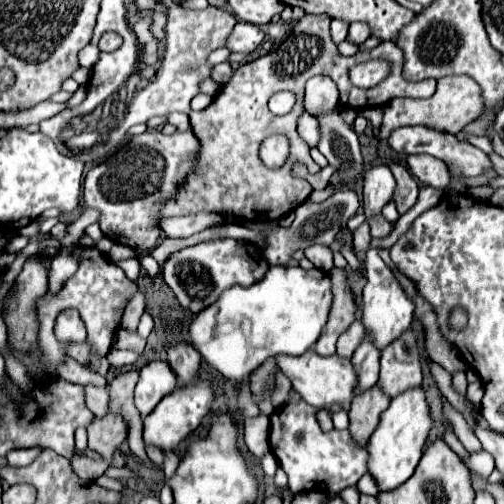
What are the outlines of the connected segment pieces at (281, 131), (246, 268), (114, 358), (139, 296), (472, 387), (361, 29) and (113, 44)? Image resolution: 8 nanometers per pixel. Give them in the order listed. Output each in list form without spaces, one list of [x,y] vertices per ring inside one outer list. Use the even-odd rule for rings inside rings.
[[[305,15],[295,23],[293,33],[279,45],[277,51],[263,55],[251,63],[241,65],[229,83],[221,87],[215,101],[201,113],[191,113],[191,127],[195,137],[199,139],[199,155],[195,159],[193,173],[187,175],[177,187],[175,199],[161,203],[159,213],[163,217],[189,215],[197,211],[213,211],[213,213],[235,213],[251,223],[265,223],[281,219],[283,215],[295,211],[313,191],[313,187],[303,179],[291,177],[291,167],[295,161],[307,165],[309,173],[319,173],[321,167],[311,159],[309,145],[299,139],[297,133],[297,117],[303,107],[299,105],[287,117],[277,117],[267,109],[267,99],[281,89],[289,89],[303,97],[305,81],[313,75],[329,75],[341,91],[341,105],[355,107],[381,107],[391,99],[409,97],[409,99],[429,99],[435,93],[435,81],[427,79],[421,83],[411,83],[403,79],[403,51],[395,47],[391,41],[379,43],[371,53],[355,53],[353,57],[343,57],[337,51],[337,45],[329,35],[329,15]],[[367,59],[387,59],[391,63],[391,75],[377,83],[371,89],[359,89],[349,81],[349,69],[355,63],[363,63]],[[271,135],[285,135],[289,139],[289,157],[279,171],[271,171],[259,159],[261,143]]]
[[[215,239],[215,241],[201,241],[197,245],[185,247],[175,251],[161,267],[163,281],[173,289],[175,297],[179,299],[181,307],[191,311],[193,315],[203,311],[207,305],[215,303],[219,295],[233,285],[251,287],[267,273],[269,263],[263,259],[263,249],[251,241],[243,239]]]
[[[111,349],[111,351],[107,353],[107,359],[109,359],[111,367],[119,369],[119,367],[129,367],[129,365],[139,363],[141,357],[139,357],[137,353],[133,353],[133,351],[115,351],[115,349]]]
[[[139,289],[135,293],[135,297],[131,299],[131,303],[127,305],[123,317],[121,317],[121,327],[127,329],[127,331],[135,331],[137,323],[139,323],[139,317],[141,317],[143,311],[145,311],[145,297],[143,297],[143,291]]]
[[[475,381],[475,383],[469,383],[467,387],[467,397],[473,405],[481,405],[481,399],[483,399],[483,383],[481,381]]]
[[[353,23],[353,25],[349,27],[347,41],[355,43],[355,45],[361,45],[367,37],[369,37],[369,27],[367,27],[367,25],[363,25],[363,23]]]
[[[103,33],[99,41],[101,51],[115,51],[119,45],[121,45],[121,37],[117,33]]]

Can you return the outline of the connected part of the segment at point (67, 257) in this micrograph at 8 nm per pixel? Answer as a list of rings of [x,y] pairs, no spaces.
[[[61,253],[61,257],[53,259],[51,263],[51,287],[49,289],[59,289],[59,285],[75,271],[75,259],[71,257],[71,253]]]

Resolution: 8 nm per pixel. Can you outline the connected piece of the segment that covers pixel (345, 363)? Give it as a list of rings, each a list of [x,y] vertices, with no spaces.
[[[309,349],[307,353],[299,355],[299,357],[275,355],[275,359],[277,359],[279,371],[283,371],[289,377],[293,389],[299,391],[301,399],[305,399],[309,405],[313,405],[317,409],[333,405],[333,403],[341,403],[345,409],[351,405],[351,401],[353,401],[353,385],[357,381],[351,359],[343,359],[339,355],[321,357],[313,349]]]

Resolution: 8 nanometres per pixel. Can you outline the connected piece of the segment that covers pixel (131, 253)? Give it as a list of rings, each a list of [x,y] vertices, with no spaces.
[[[113,243],[111,251],[109,251],[109,257],[113,261],[121,261],[121,259],[131,259],[131,257],[137,257],[137,251],[127,247],[127,245],[121,245],[121,243]]]

